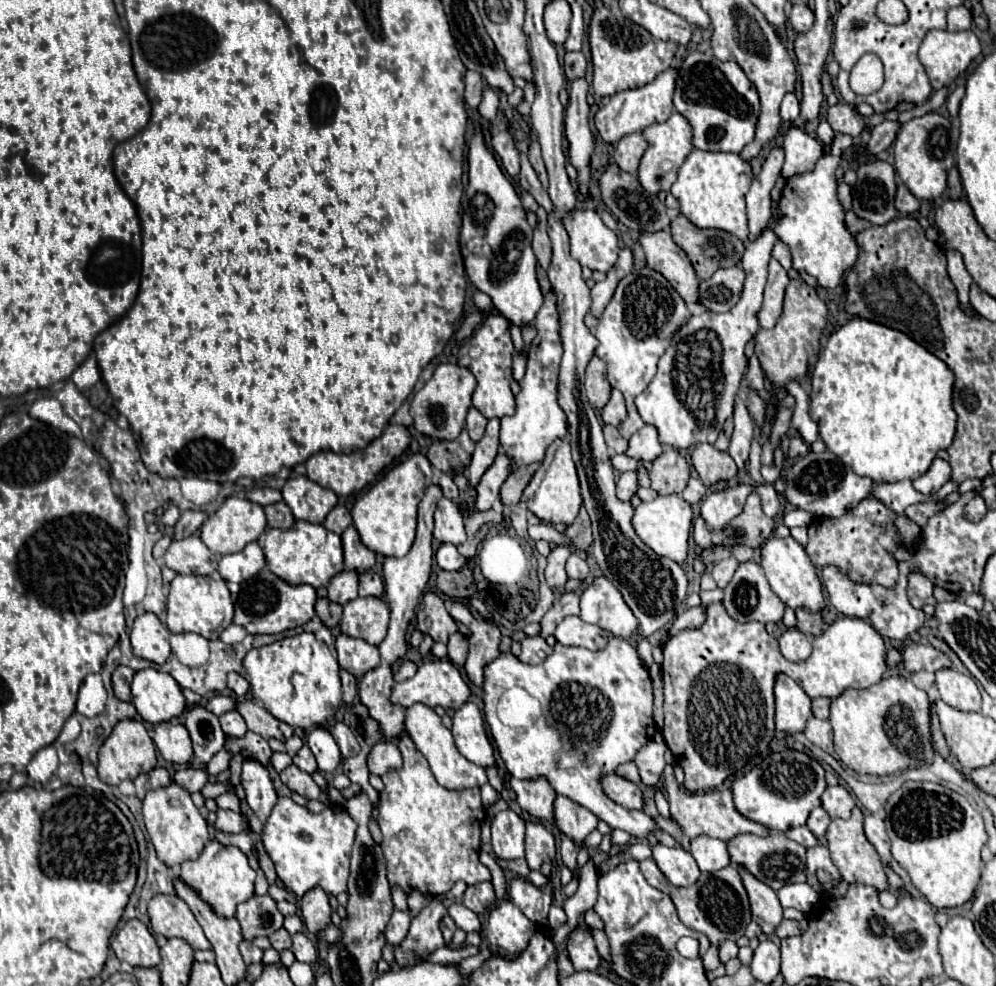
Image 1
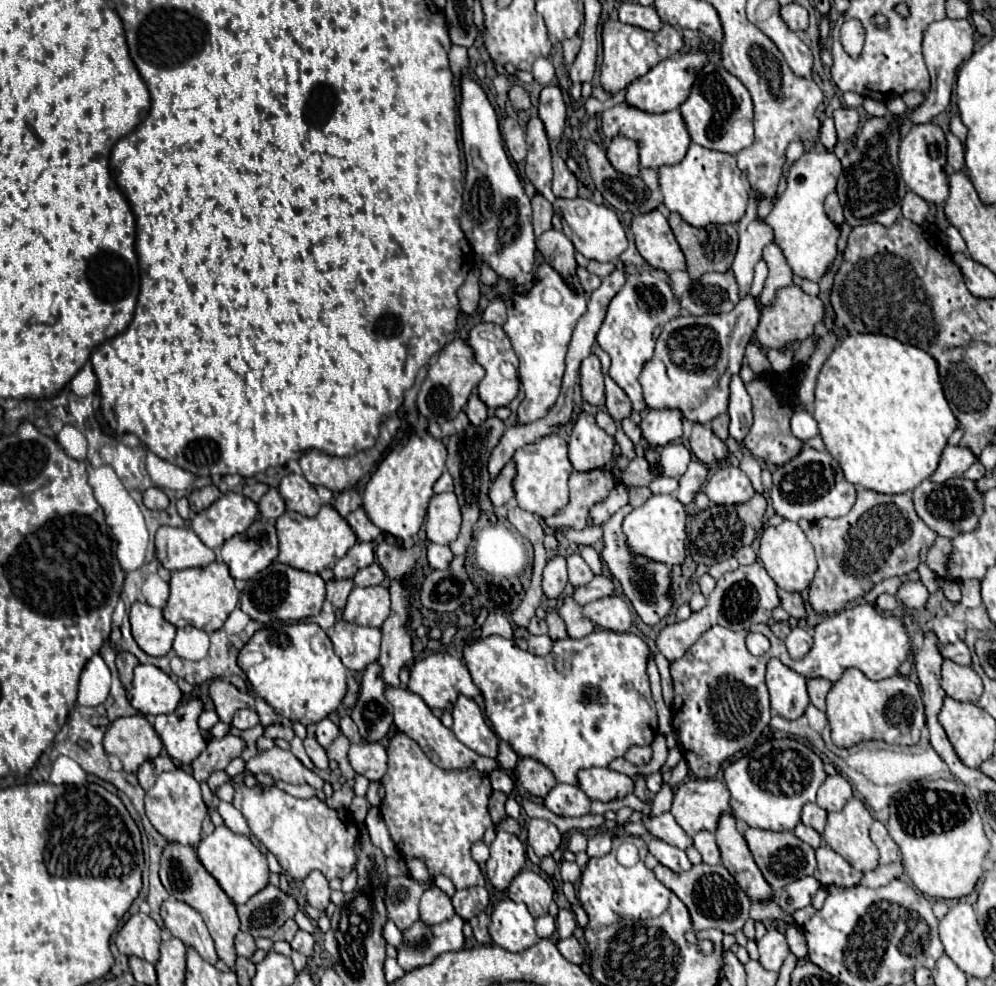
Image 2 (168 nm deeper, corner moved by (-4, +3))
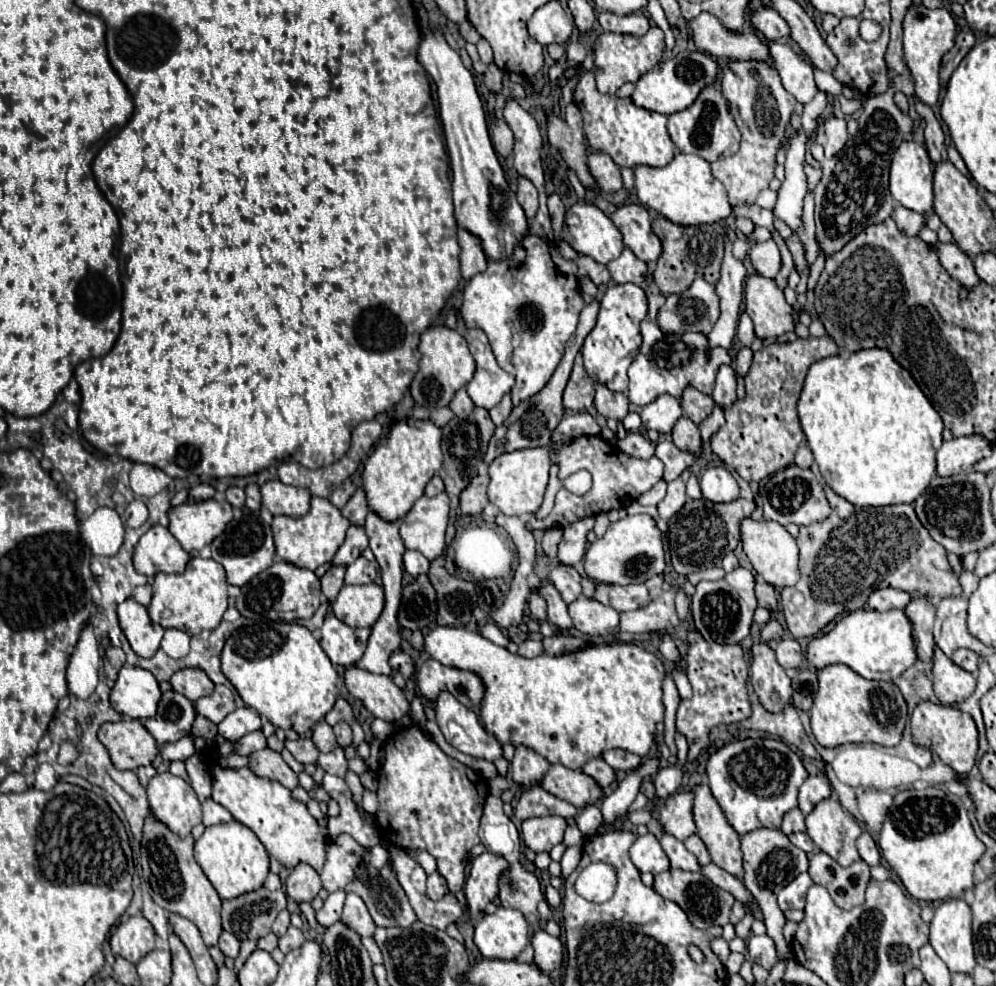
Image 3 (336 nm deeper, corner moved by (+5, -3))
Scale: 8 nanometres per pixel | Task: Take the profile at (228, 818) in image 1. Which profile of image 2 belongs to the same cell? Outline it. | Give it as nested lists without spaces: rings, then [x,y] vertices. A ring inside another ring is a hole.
[[[249,772],[235,776],[235,798],[233,806],[245,816],[251,832],[261,840],[261,844],[277,858],[281,868],[295,880],[305,880],[311,870],[323,872],[327,880],[345,878],[357,862],[355,844],[359,840],[359,828],[351,818],[351,826],[339,818],[339,812],[329,808],[319,798],[301,800],[289,796],[279,788],[247,788],[243,778]]]

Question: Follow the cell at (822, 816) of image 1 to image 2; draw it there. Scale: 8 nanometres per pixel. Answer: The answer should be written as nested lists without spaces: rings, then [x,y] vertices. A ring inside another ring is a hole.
[[[805,804],[803,814],[801,814],[801,822],[815,828],[819,834],[823,834],[823,828],[827,822],[827,812],[823,808],[819,808],[817,804]]]

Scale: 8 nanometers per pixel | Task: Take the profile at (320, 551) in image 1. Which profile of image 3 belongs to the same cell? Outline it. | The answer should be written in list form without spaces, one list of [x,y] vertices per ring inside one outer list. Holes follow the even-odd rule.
[[[312,498],[310,510],[302,518],[292,518],[292,516],[274,516],[272,522],[272,532],[274,532],[274,544],[276,552],[282,560],[296,564],[300,568],[316,570],[324,562],[330,562],[336,554],[336,550],[342,546],[346,530],[350,522],[342,516],[342,512],[326,498]]]

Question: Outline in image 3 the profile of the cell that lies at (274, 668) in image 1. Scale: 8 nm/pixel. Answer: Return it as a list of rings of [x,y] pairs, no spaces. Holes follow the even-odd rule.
[[[262,622],[242,626],[224,642],[222,672],[238,690],[246,706],[278,728],[292,728],[306,736],[338,698],[338,672],[306,626]]]

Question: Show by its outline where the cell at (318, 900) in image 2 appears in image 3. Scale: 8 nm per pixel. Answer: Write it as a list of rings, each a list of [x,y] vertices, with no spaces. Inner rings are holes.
[[[300,862],[296,868],[292,868],[288,880],[286,880],[286,892],[292,896],[296,902],[310,902],[312,898],[318,896],[318,890],[322,888],[318,872],[310,866]]]

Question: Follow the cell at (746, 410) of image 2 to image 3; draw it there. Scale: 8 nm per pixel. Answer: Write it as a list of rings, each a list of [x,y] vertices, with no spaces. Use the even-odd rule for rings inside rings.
[[[720,366],[712,398],[722,408],[730,406],[736,400],[736,372],[732,370],[732,366]]]

